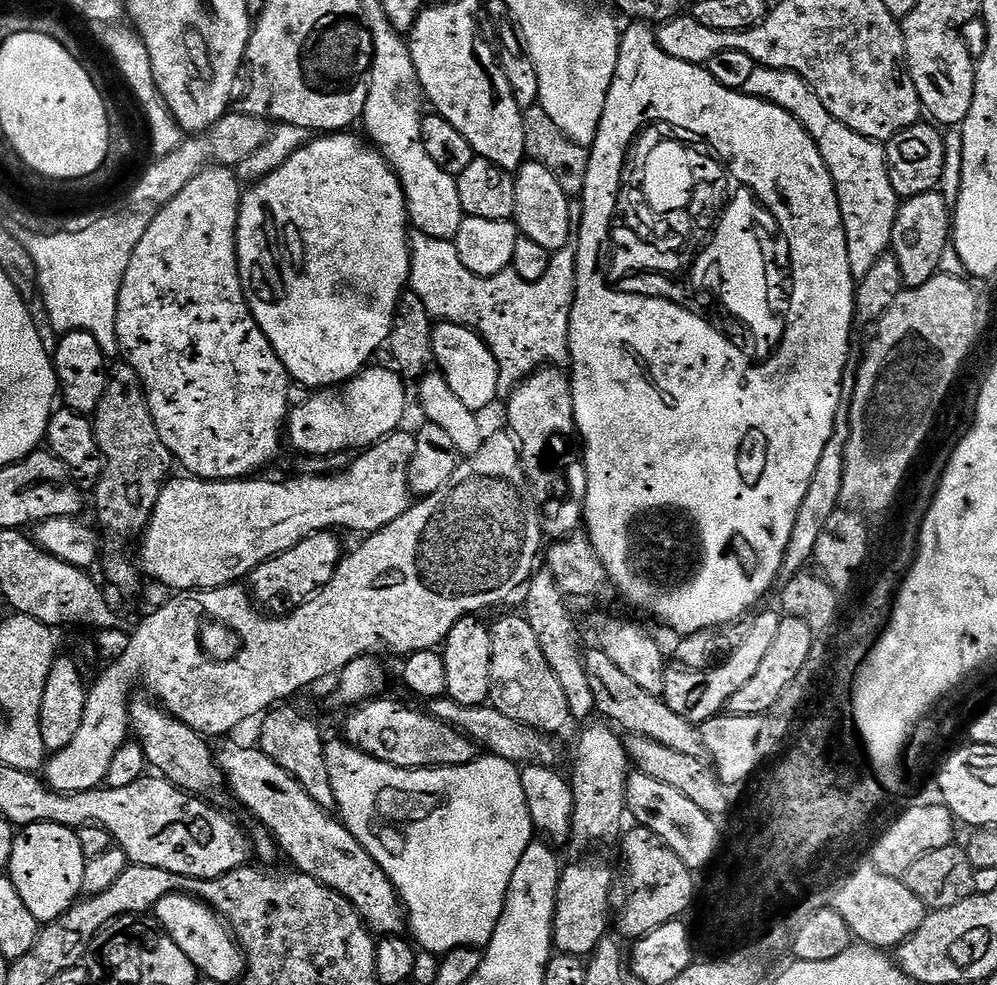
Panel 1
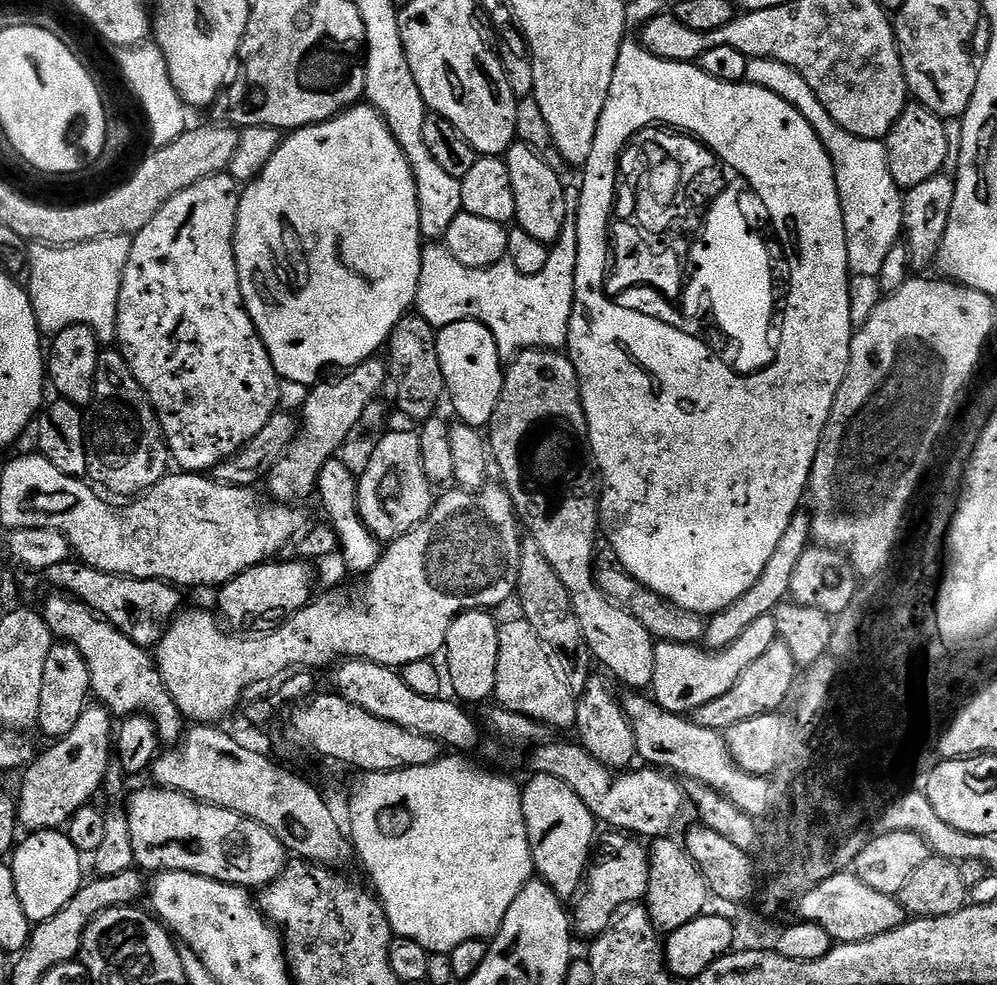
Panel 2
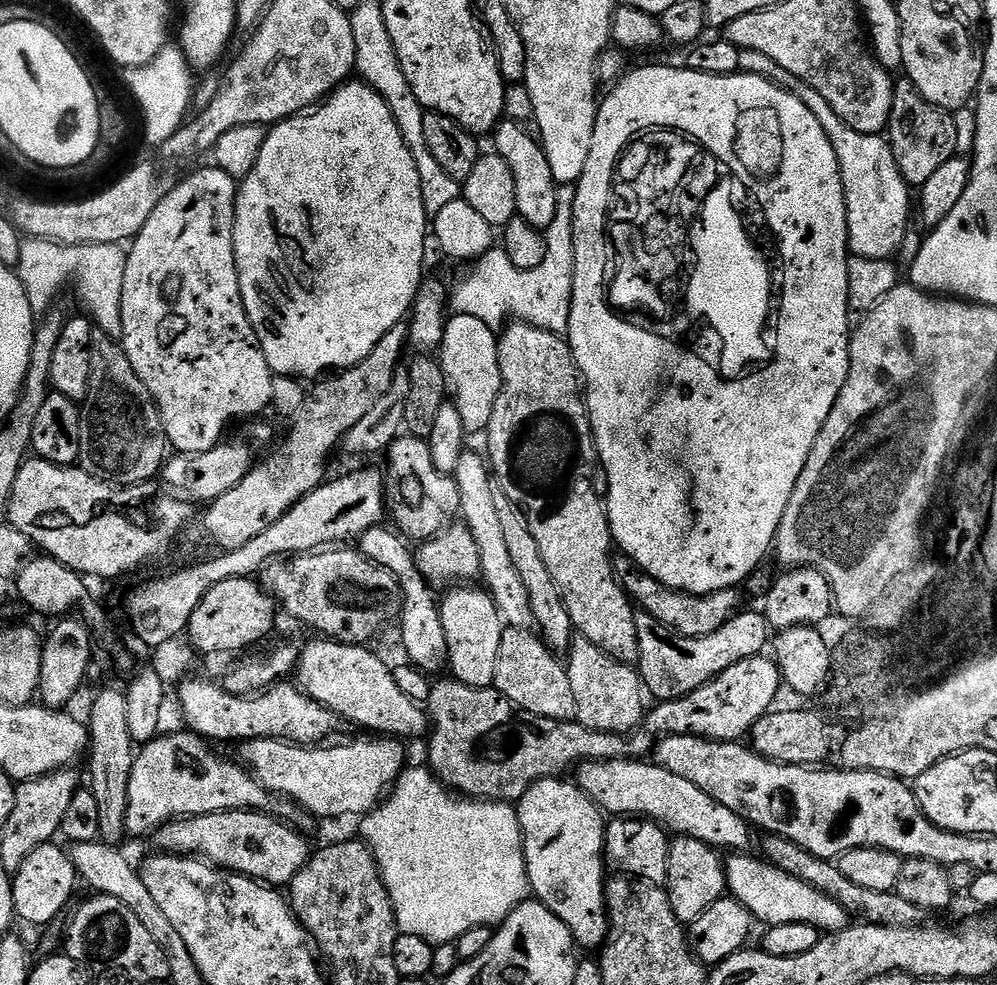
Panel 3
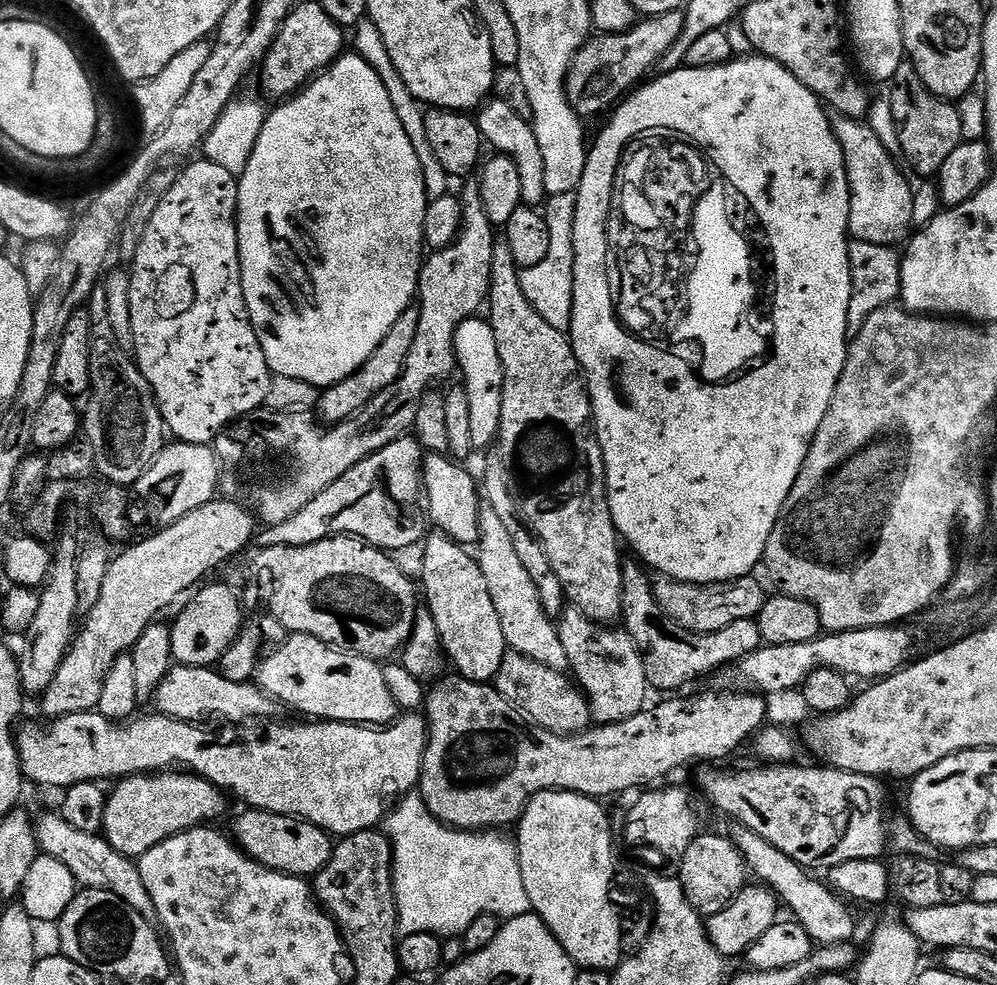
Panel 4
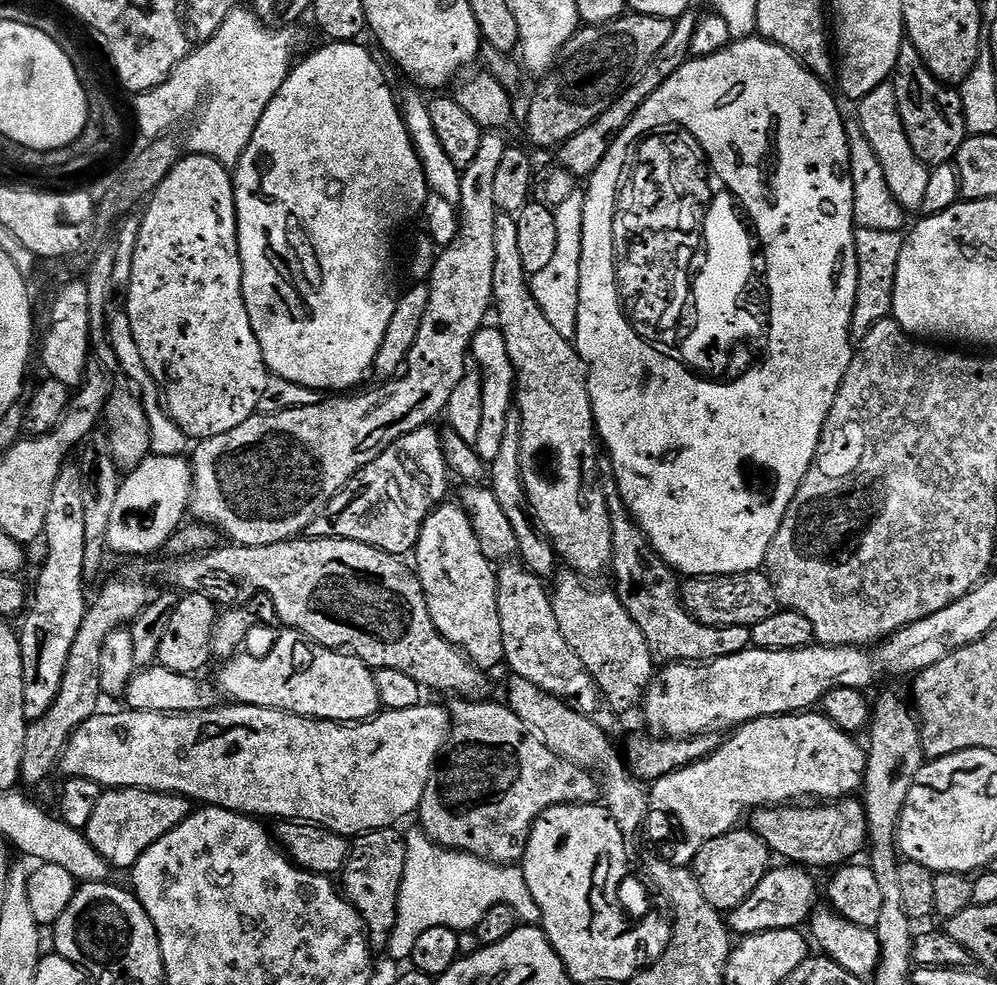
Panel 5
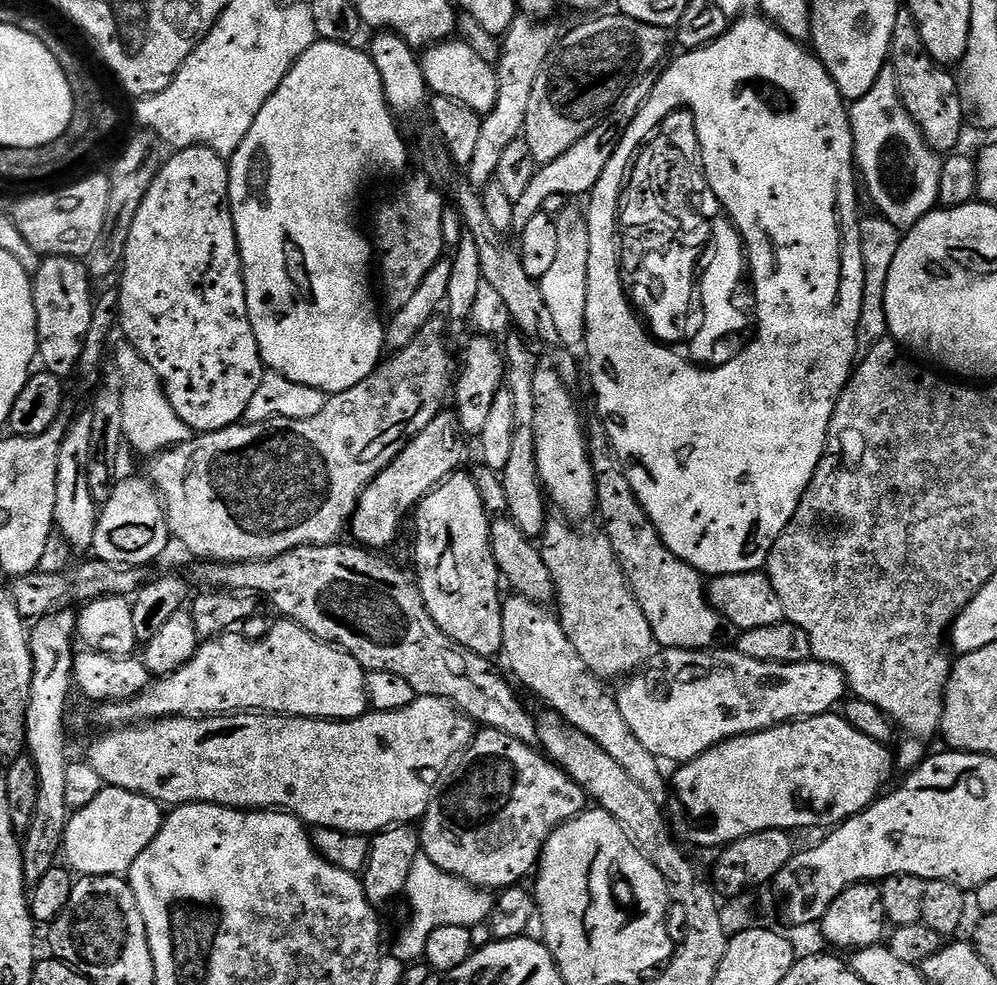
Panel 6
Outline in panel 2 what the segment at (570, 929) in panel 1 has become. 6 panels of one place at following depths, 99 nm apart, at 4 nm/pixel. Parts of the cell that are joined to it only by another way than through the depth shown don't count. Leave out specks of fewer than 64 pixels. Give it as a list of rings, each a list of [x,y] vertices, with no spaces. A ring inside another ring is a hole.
[[[620,830],[605,831],[604,852],[612,856],[612,860],[604,860],[601,864],[593,863],[586,873],[582,891],[575,897],[576,909],[570,912],[570,923],[575,935],[595,938],[606,930],[614,910],[623,904],[634,904],[645,899],[648,893],[648,854],[639,839]]]

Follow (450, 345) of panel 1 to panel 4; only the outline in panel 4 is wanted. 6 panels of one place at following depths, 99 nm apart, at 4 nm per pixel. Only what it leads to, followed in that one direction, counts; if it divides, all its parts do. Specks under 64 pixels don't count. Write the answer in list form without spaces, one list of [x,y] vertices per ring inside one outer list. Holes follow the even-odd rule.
[[[487,319],[464,320],[454,338],[454,364],[464,375],[462,387],[470,402],[470,442],[473,449],[488,448],[497,443],[502,422],[502,394],[504,393],[504,367],[498,358],[498,342]]]

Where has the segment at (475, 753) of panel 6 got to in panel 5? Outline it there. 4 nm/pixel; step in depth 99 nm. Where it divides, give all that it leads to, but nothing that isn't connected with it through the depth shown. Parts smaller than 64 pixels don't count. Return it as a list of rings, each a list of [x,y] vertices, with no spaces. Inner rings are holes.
[[[456,698],[453,701],[452,708],[450,707],[448,743],[444,745],[444,751],[440,759],[436,761],[436,767],[432,769],[430,782],[426,782],[426,794],[422,794],[422,802],[418,809],[419,827],[434,843],[440,844],[444,848],[450,848],[454,852],[468,852],[479,860],[487,860],[490,864],[512,866],[523,861],[524,851],[530,838],[530,830],[543,812],[559,804],[595,804],[601,799],[602,788],[597,777],[570,762],[566,762],[558,754],[554,754],[554,750],[546,750],[546,746],[542,746],[542,742],[538,742],[538,738],[534,738],[530,734],[530,730],[526,730],[526,726],[522,726],[522,718],[518,718],[518,714],[514,714],[507,703],[491,704],[491,699],[488,698],[475,702],[463,698]]]

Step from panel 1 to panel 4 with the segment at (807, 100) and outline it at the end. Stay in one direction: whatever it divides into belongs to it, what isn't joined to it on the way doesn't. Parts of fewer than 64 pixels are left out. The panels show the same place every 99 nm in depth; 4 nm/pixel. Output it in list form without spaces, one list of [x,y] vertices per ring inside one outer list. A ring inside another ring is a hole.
[[[839,114],[833,115],[831,121],[835,137],[842,146],[843,160],[846,162],[848,189],[851,196],[849,235],[855,240],[878,245],[896,246],[900,241],[903,243],[913,227],[914,190],[894,162],[893,153],[885,148],[868,123],[848,119]]]

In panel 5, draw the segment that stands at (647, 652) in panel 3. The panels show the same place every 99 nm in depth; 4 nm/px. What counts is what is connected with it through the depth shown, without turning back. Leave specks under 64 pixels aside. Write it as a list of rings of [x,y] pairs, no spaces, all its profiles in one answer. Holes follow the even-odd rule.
[[[608,474],[602,480],[606,506],[612,521],[612,562],[610,576],[616,579],[614,591],[630,618],[638,624],[646,638],[650,654],[661,665],[681,662],[707,662],[718,656],[745,652],[752,642],[752,633],[746,628],[711,628],[700,624],[680,603],[678,576],[667,562],[652,549],[652,543],[636,524],[616,489],[616,477]]]

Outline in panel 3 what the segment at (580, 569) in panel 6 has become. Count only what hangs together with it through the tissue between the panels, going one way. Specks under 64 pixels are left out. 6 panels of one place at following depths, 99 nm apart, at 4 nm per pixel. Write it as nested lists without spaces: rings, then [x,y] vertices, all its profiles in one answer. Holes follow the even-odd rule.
[[[582,635],[573,637],[566,654],[566,667],[578,724],[596,732],[620,735],[629,735],[641,725],[646,714],[644,687],[635,667],[613,659]]]

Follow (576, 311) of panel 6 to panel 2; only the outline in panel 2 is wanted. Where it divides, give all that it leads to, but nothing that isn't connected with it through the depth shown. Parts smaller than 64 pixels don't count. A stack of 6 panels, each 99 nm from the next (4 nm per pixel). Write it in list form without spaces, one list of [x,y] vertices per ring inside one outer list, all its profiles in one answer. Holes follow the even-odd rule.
[[[568,211],[566,214],[566,222],[564,223],[564,229],[560,235],[559,240],[556,241],[554,247],[549,251],[548,261],[544,269],[538,274],[533,276],[527,276],[517,270],[512,261],[505,258],[499,260],[497,264],[491,264],[489,268],[471,268],[466,266],[462,262],[458,262],[458,258],[454,258],[454,254],[450,254],[450,250],[443,243],[437,242],[437,244],[429,243],[425,247],[422,254],[422,274],[420,275],[420,281],[418,282],[418,294],[416,295],[416,302],[414,305],[415,311],[432,326],[434,329],[442,329],[446,326],[450,326],[454,322],[459,320],[477,320],[479,324],[485,324],[485,326],[494,334],[501,353],[519,354],[530,348],[547,348],[549,350],[560,350],[568,343],[568,327],[570,326],[570,318],[572,317],[572,307],[574,306],[574,274],[576,273],[576,263],[578,262],[578,230],[576,229],[576,214],[575,211]]]

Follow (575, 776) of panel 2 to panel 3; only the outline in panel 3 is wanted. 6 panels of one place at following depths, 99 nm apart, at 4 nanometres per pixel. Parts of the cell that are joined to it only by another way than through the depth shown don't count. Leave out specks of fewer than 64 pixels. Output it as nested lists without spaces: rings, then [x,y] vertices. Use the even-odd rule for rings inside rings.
[[[625,758],[623,760],[585,760],[583,764],[576,765],[574,769],[574,783],[577,788],[589,796],[597,808],[616,818],[647,818],[656,821],[661,828],[672,834],[698,838],[698,842],[706,842],[712,848],[725,850],[732,854],[744,854],[749,851],[752,844],[753,829],[747,820],[743,820],[730,806],[722,806],[706,790],[694,786],[694,782],[680,777],[679,774],[670,774],[664,765],[651,762],[644,758]]]

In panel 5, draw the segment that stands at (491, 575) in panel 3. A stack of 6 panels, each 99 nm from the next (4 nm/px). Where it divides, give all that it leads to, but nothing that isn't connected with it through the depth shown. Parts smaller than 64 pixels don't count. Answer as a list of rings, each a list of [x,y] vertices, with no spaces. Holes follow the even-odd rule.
[[[508,562],[497,571],[496,593],[498,618],[502,622],[504,664],[512,667],[511,675],[534,682],[534,686],[565,700],[574,710],[595,713],[596,703],[600,704],[602,700],[601,692],[596,687],[595,678],[587,672],[586,666],[562,636],[545,581],[529,572],[523,564]]]

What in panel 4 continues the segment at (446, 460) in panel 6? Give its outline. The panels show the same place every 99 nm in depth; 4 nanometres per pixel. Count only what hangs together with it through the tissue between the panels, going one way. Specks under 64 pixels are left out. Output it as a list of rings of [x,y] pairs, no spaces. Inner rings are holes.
[[[411,435],[400,436],[390,446],[382,446],[358,466],[346,470],[338,482],[326,486],[314,502],[302,506],[294,518],[267,525],[255,537],[256,548],[270,546],[310,546],[328,540],[331,536],[355,536],[365,544],[373,544],[389,554],[403,548],[412,548],[425,539],[426,504],[424,485],[424,458],[419,442]]]

